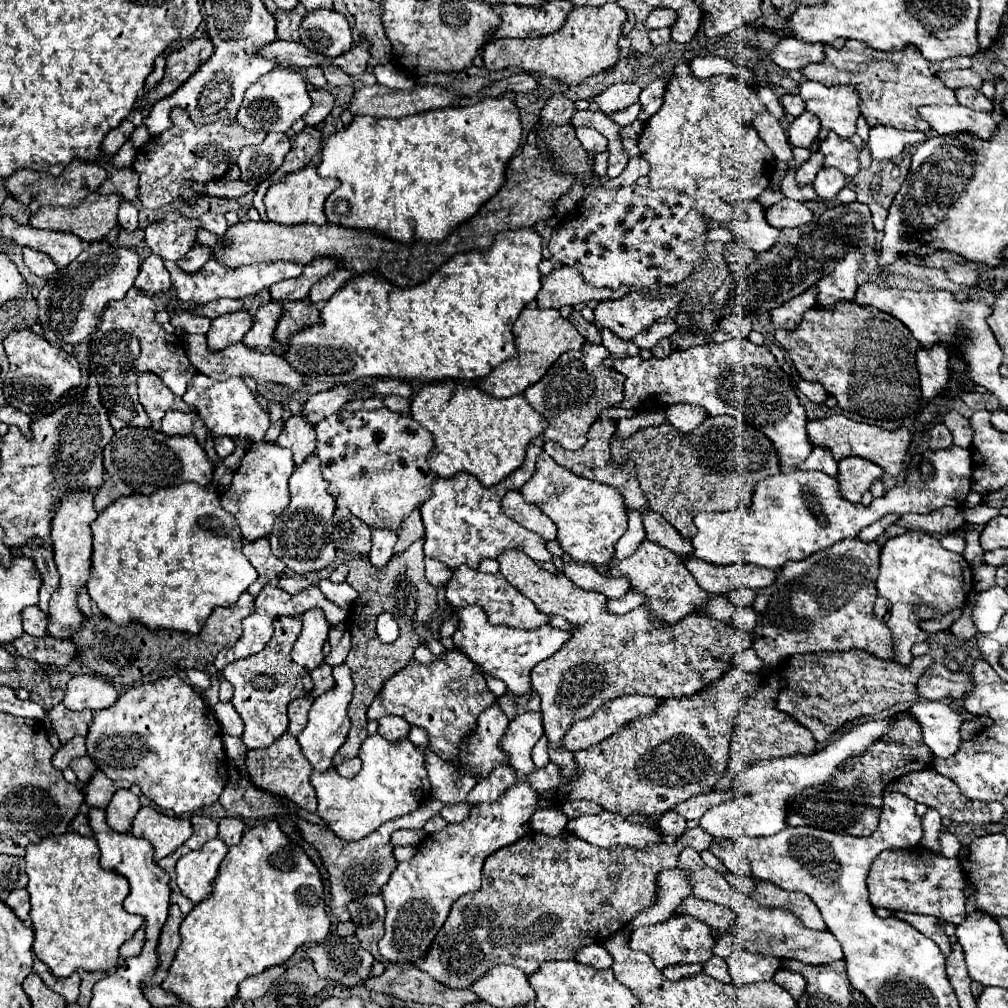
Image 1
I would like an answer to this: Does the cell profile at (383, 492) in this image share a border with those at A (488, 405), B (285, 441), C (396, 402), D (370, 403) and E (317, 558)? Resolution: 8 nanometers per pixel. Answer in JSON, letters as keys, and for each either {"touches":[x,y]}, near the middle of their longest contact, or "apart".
{"A":{"touches":[432,442]},"B":{"touches":[315,440]},"C":{"touches":[395,410]},"D":{"touches":[363,409]},"E":{"touches":[326,480]}}

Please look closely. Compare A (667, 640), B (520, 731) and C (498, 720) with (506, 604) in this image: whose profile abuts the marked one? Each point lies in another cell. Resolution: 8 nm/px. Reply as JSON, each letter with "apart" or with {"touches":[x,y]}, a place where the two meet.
{"A":{"touches":[523,595]},"B":"apart","C":"apart"}

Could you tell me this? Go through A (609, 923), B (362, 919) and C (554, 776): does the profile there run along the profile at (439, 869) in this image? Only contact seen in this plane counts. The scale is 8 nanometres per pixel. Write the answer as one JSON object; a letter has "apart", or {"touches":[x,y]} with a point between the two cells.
{"A":{"touches":[468,893]},"B":{"touches":[384,930]},"C":{"touches":[531,786]}}

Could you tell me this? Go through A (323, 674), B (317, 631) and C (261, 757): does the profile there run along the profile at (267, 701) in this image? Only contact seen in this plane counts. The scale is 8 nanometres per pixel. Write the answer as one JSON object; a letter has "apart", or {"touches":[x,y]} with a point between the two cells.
{"A":{"touches":[311,682]},"B":{"touches":[293,646]},"C":{"touches":[287,724]}}

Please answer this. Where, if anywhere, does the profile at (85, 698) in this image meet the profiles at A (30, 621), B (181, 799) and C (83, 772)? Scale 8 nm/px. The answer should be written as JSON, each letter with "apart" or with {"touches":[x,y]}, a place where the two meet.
{"A":"apart","B":{"touches":[106,707]},"C":"apart"}

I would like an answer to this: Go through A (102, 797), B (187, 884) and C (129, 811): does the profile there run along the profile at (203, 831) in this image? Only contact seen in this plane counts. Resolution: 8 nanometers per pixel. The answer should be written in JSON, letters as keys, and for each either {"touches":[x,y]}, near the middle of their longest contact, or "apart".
{"A":"apart","B":{"touches":[203,844]},"C":"apart"}

